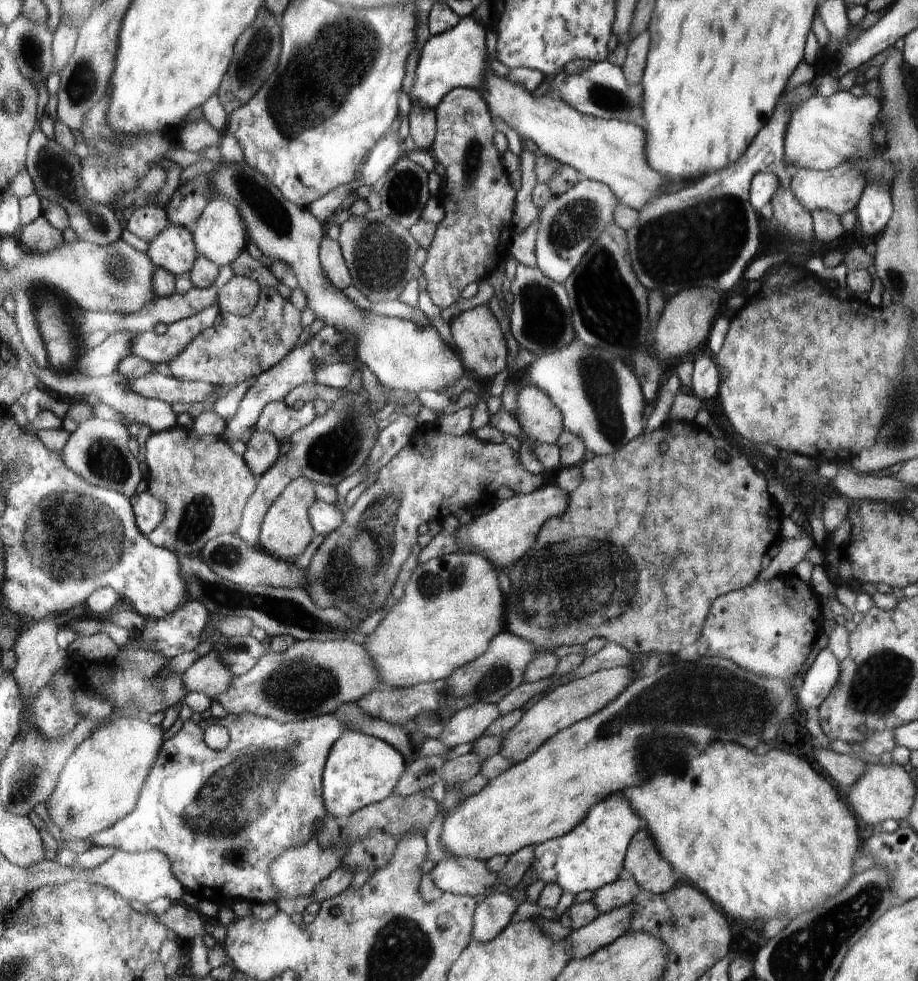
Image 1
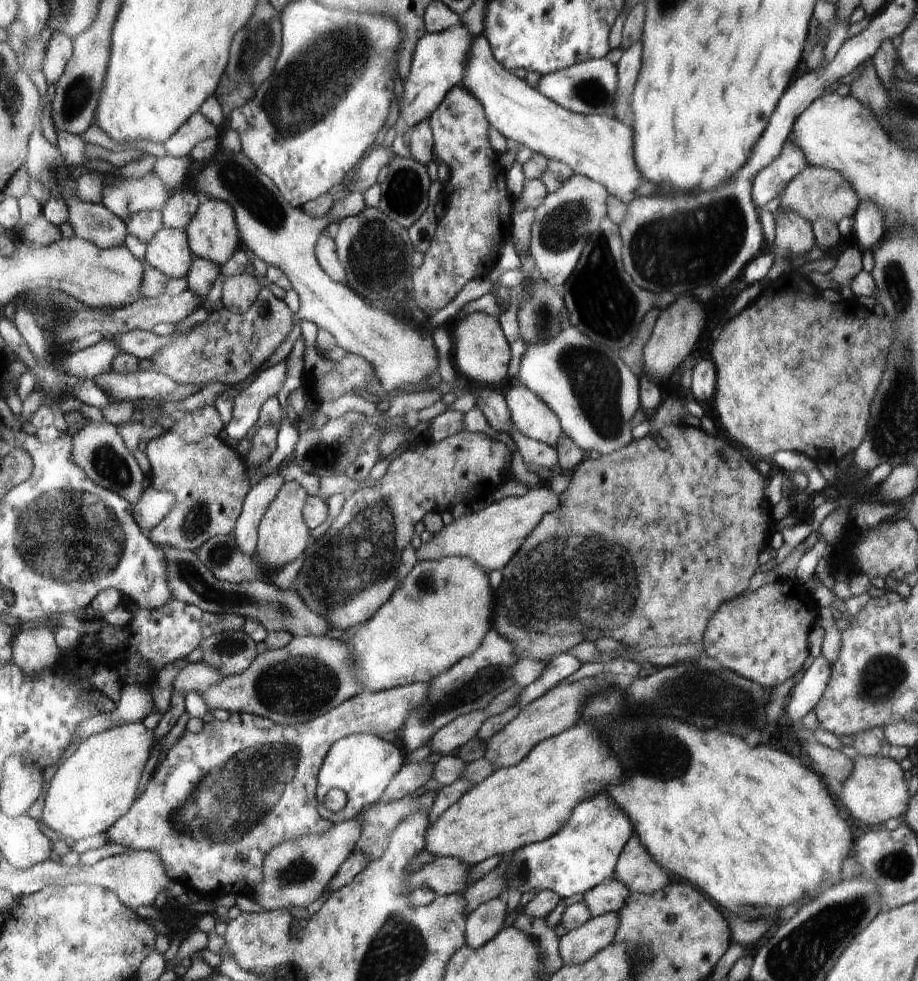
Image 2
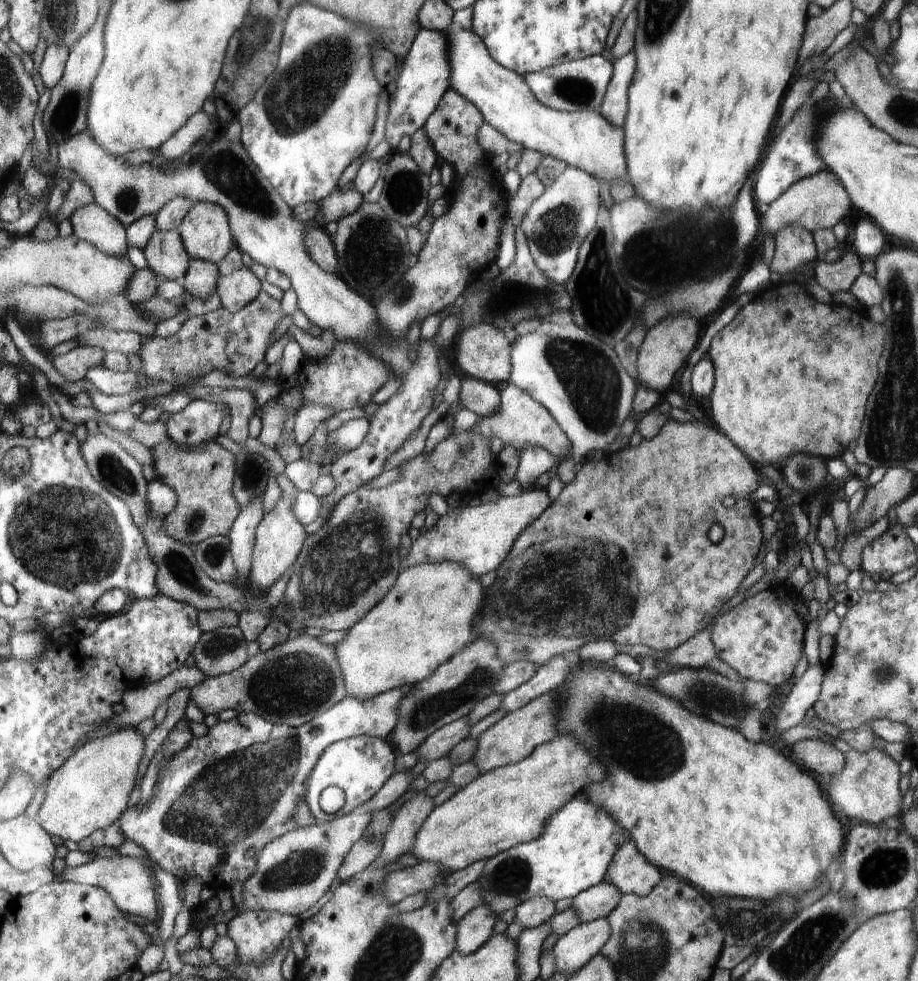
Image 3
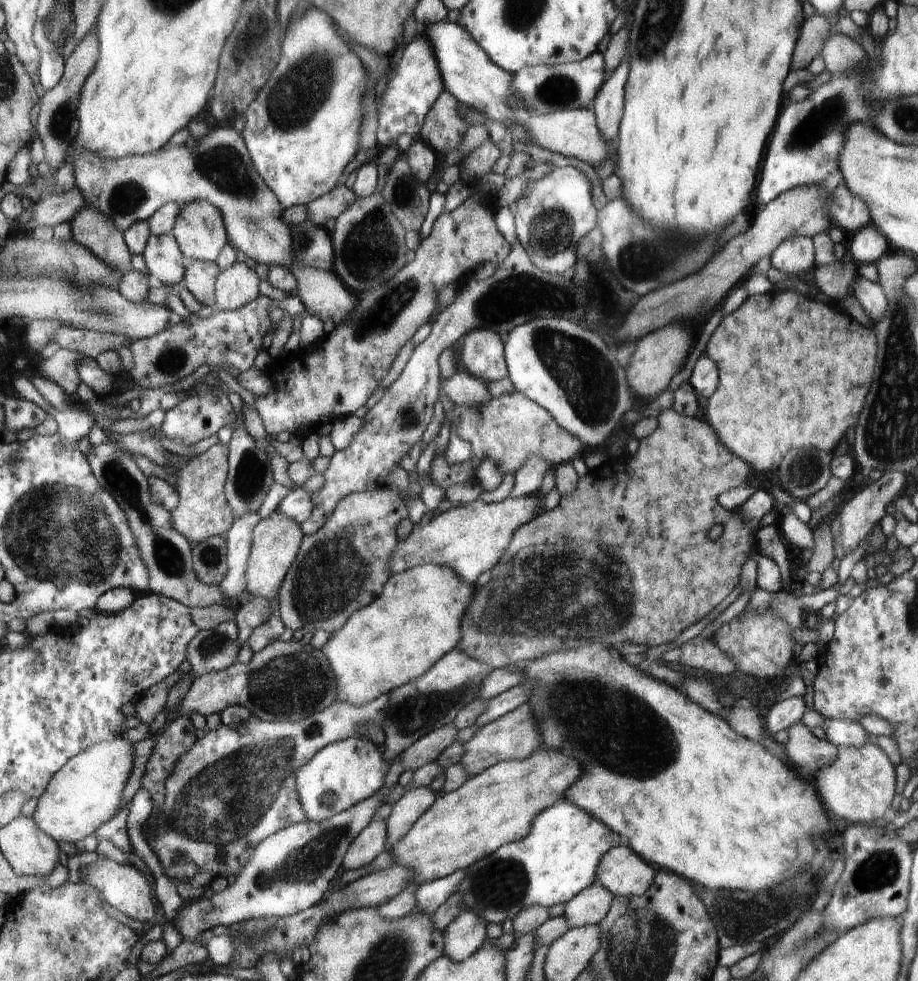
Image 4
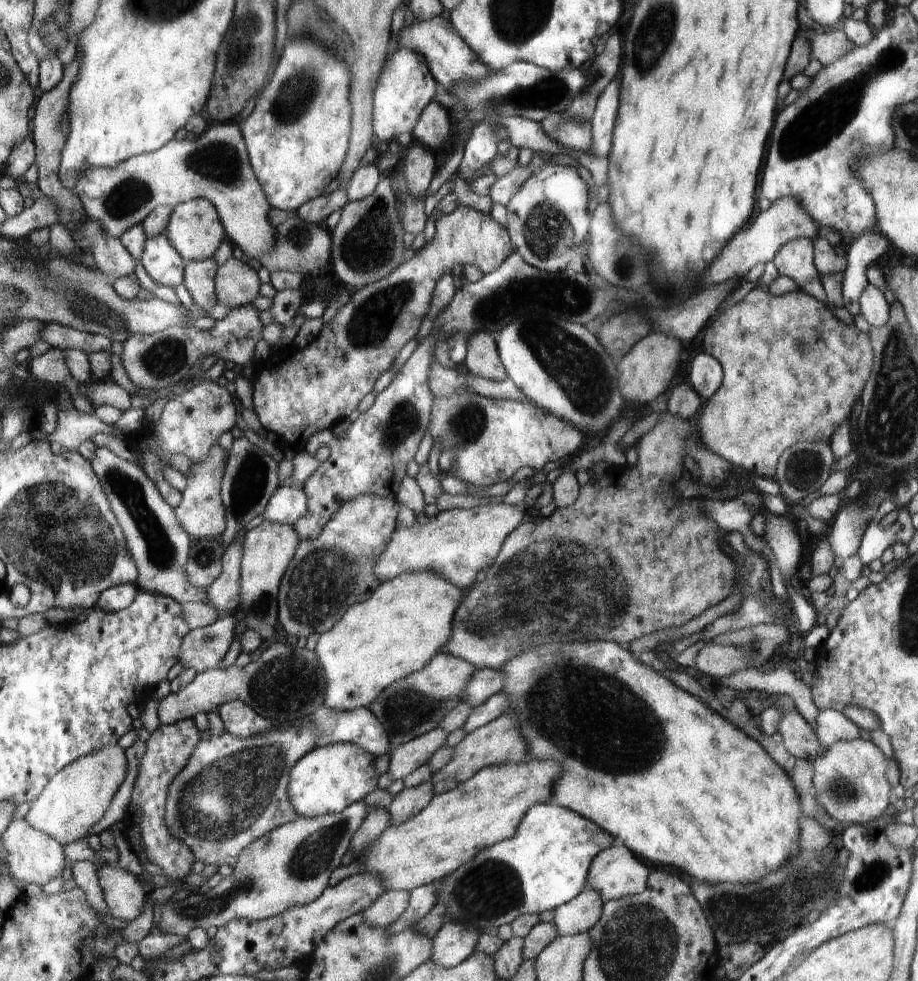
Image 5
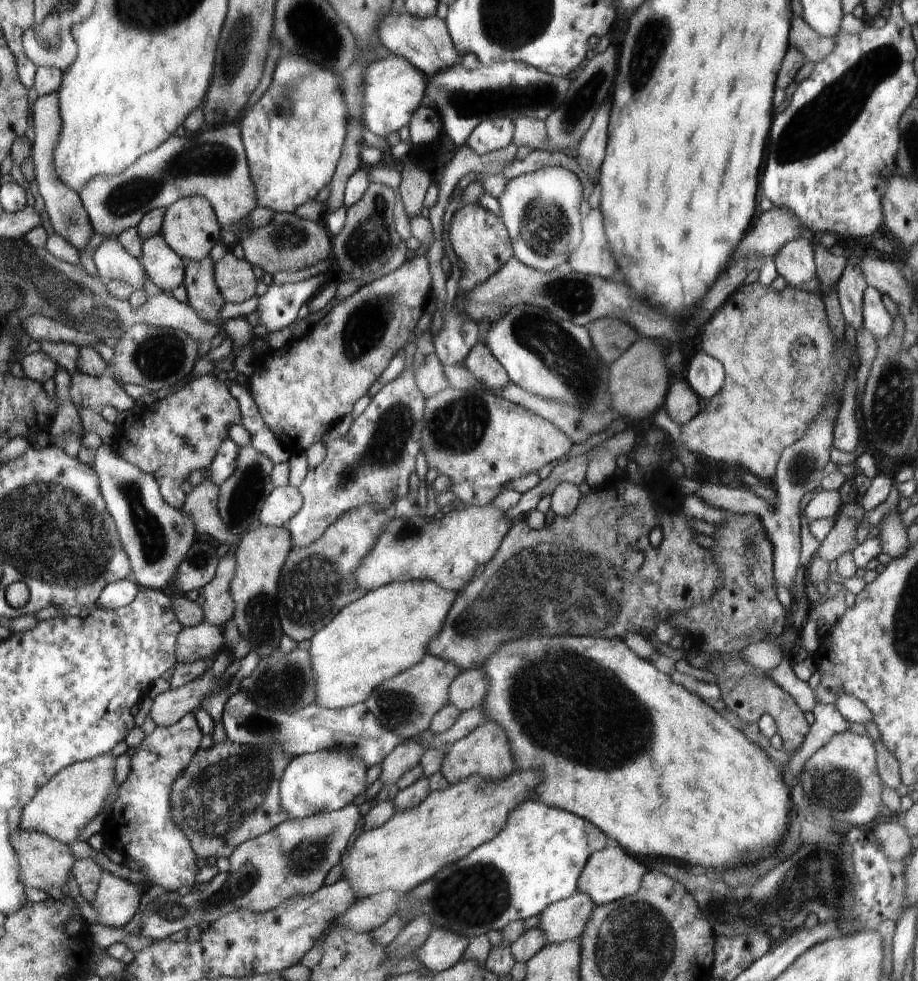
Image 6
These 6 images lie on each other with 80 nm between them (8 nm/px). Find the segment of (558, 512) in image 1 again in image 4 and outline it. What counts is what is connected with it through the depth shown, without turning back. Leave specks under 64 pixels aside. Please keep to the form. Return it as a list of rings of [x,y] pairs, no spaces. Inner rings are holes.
[[[539,493],[528,496],[512,498],[508,496],[500,502],[485,502],[478,499],[470,504],[458,505],[447,511],[441,512],[436,518],[427,518],[421,524],[414,525],[406,541],[397,546],[397,550],[391,559],[393,574],[405,571],[406,569],[425,564],[438,566],[449,566],[455,570],[463,581],[475,583],[478,576],[487,570],[492,570],[494,565],[500,562],[505,550],[510,546],[516,530],[522,525],[528,524],[534,517],[544,510],[544,497]]]

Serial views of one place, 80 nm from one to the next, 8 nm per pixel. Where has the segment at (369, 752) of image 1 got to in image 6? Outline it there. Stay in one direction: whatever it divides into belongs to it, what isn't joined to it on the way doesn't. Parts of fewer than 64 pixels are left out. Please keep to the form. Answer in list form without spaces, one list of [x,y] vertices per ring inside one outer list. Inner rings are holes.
[[[330,749],[296,756],[281,780],[279,793],[283,809],[294,819],[344,809],[370,787],[367,770],[367,764],[358,755],[346,751]]]

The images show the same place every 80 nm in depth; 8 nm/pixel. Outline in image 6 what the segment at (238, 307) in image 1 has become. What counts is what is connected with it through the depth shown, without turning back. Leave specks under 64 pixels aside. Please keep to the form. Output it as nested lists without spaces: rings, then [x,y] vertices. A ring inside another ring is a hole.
[[[228,252],[217,262],[217,283],[226,302],[250,300],[256,288],[252,266],[238,252]]]

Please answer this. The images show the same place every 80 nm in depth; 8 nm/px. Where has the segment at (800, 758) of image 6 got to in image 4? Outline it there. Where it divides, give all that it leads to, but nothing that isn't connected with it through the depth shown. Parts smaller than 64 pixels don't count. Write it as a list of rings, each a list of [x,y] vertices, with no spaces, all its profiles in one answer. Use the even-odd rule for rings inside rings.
[[[824,719],[822,727],[826,732],[826,740],[836,746],[860,748],[868,740],[866,729],[858,722],[844,719]]]

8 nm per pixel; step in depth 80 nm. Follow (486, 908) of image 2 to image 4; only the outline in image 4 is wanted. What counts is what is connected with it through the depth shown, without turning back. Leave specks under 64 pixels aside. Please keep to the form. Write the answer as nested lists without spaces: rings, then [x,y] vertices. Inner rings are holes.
[[[470,909],[462,911],[444,930],[445,954],[453,961],[471,957],[486,943],[487,922]]]

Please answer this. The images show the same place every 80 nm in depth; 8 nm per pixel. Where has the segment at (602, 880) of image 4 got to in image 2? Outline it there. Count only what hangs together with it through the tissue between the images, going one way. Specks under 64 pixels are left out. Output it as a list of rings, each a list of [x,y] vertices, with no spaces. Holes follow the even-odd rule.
[[[634,833],[622,852],[614,878],[623,882],[630,892],[654,894],[674,879],[659,865]]]

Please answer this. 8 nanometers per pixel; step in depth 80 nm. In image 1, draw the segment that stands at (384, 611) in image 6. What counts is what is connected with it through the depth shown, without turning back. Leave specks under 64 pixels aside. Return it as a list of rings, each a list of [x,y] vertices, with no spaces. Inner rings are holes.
[[[449,553],[440,558],[422,563],[413,570],[410,581],[406,584],[403,596],[390,608],[390,611],[377,627],[377,631],[373,635],[366,636],[366,642],[364,641],[361,645],[372,655],[384,687],[396,687],[397,689],[408,688],[414,685],[420,685],[421,683],[449,679],[456,673],[456,670],[481,657],[489,649],[489,646],[492,645],[493,638],[500,633],[502,626],[504,626],[504,596],[502,596],[502,592],[498,588],[498,578],[496,578],[494,566],[480,553]]]

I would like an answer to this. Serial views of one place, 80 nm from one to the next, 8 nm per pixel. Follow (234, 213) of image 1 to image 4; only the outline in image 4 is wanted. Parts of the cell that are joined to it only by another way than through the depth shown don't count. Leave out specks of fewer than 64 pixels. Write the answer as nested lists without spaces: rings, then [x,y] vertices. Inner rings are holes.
[[[192,201],[182,206],[173,228],[186,258],[214,262],[226,246],[224,214],[206,201]]]

